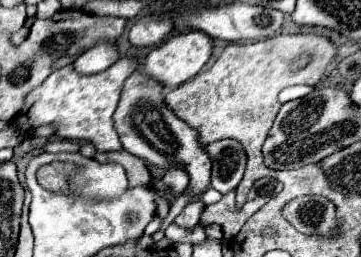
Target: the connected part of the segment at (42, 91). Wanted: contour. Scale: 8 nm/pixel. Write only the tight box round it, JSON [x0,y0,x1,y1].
[16,56,138,152]

